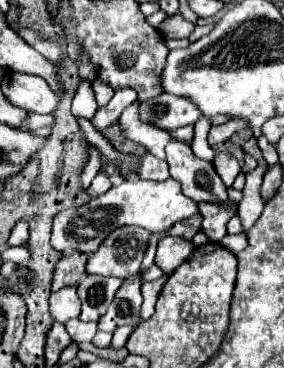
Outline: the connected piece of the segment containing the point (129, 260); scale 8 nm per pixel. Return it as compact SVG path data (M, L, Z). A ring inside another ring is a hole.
M139 226L117 228L101 244L101 248L89 256L87 274L131 278L141 270L141 260L149 246L149 232Z

